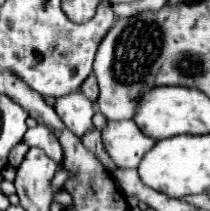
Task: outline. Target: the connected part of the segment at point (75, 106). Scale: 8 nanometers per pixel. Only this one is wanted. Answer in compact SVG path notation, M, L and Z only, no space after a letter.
M72 92L64 98L58 98L54 110L58 112L58 116L66 124L66 128L70 132L74 132L78 138L82 138L86 132L90 132L94 128L94 124L92 124L94 104L82 92Z

